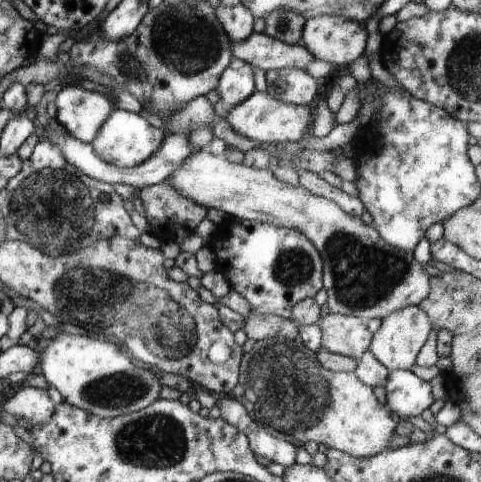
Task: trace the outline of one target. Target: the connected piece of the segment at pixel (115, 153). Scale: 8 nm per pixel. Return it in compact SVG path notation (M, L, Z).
M116 108L107 117L105 124L100 127L98 135L90 144L95 146L96 153L104 158L104 161L120 168L129 168L149 161L150 155L156 153L156 150L163 144L165 135L166 130L156 128L140 114Z

